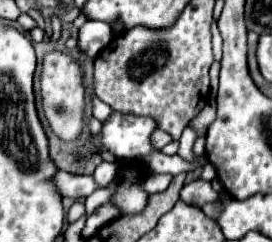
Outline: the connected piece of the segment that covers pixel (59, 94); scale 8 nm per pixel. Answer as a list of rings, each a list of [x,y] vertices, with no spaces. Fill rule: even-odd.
[[[50,51],[44,57],[42,67],[42,105],[44,115],[54,129],[54,133],[66,141],[76,141],[82,129],[82,115],[84,115],[84,87],[82,87],[82,73],[76,59],[70,57],[68,51]]]

